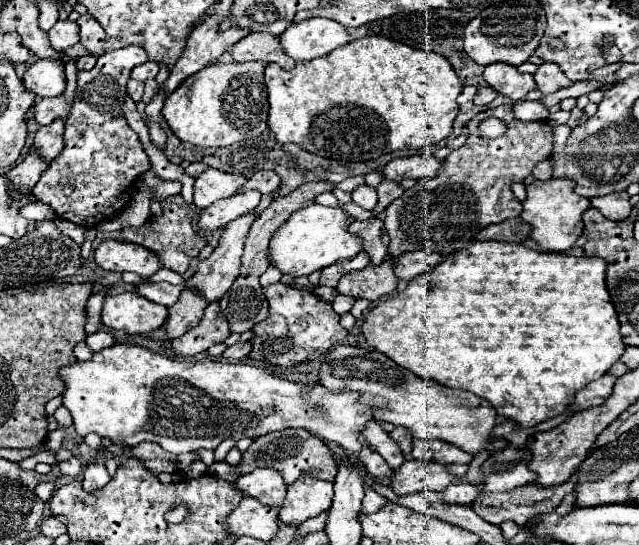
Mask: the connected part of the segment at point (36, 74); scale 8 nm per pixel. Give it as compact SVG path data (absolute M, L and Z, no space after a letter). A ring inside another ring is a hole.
M63 57L35 61L23 75L23 85L39 97L55 97L63 93L67 85Z

